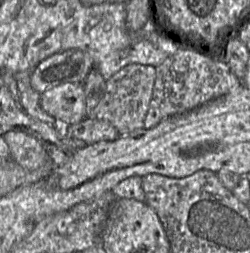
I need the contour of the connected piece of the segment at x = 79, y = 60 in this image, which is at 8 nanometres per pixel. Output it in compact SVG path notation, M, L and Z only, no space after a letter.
M69 49L42 60L30 72L30 83L41 94L65 83L82 83L92 68L92 60L86 52Z

